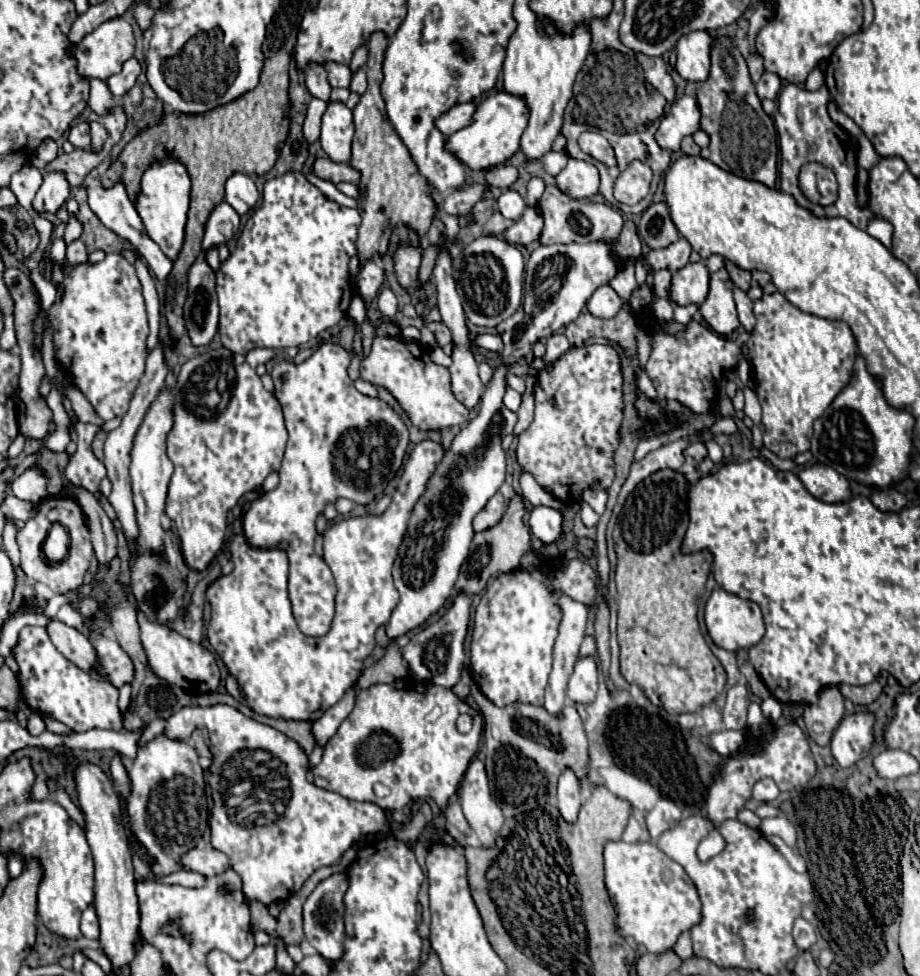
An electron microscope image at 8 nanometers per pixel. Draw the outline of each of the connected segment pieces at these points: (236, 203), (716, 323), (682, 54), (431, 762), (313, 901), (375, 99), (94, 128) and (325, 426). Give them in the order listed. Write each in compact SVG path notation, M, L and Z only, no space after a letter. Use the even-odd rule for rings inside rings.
M236 172L228 178L226 182L226 202L238 212L238 214L246 214L250 212L256 202L258 202L260 194L258 188L254 184L254 178L242 172Z
M722 268L710 274L710 292L708 292L708 298L700 306L702 318L710 324L714 332L722 336L732 334L740 326L732 290L734 290L734 284L726 268Z
M706 30L690 32L676 44L676 72L688 82L704 82L710 72L710 52L714 38Z
M412 678L392 684L374 684L358 692L354 710L328 740L322 762L312 768L314 784L322 790L338 792L348 800L372 802L388 810L404 810L408 802L418 798L432 798L440 810L446 810L450 796L456 794L470 760L478 752L482 726L484 718L480 712L472 710L450 688L438 688ZM460 714L470 714L474 720L472 730L466 734L456 730Z
M332 874L322 880L316 890L308 896L304 904L304 934L306 940L326 958L338 960L342 956L342 940L344 940L344 902L342 896L346 892L348 878L346 874Z
M374 32L368 40L368 62L366 62L366 74L368 74L368 88L360 96L360 102L354 108L354 124L356 134L352 142L352 160L350 164L360 170L362 178L358 182L360 186L360 198L358 198L358 212L362 216L362 224L358 230L358 258L364 264L372 254L384 254L388 246L388 238L392 232L392 226L406 224L414 228L418 234L428 232L436 218L436 202L432 200L432 188L428 180L418 172L418 166L414 164L408 148L402 144L400 136L392 128L388 116L384 98L380 94L382 84L382 62L388 46L388 36L384 32Z
M90 122L90 134L92 134L92 144L90 144L90 152L100 152L106 138L108 138L108 132L106 128L100 124L100 122Z
M326 342L302 364L280 360L272 368L270 376L274 380L274 394L284 410L288 444L280 466L280 484L274 490L264 492L258 500L254 500L244 514L244 534L252 546L256 548L278 548L280 544L286 546L290 560L288 594L292 600L292 612L298 622L298 628L306 636L324 636L334 620L336 582L328 564L314 552L316 518L324 512L328 504L334 504L340 498L348 498L364 506L382 496L384 488L402 466L408 448L408 428L402 422L402 418L398 414L392 414L392 408L384 400L380 398L374 400L370 396L360 394L354 388L354 382L348 376L348 366L352 358L354 352L348 352L340 344ZM280 374L286 374L286 382L280 380Z

